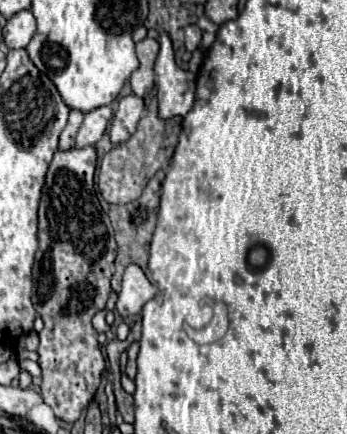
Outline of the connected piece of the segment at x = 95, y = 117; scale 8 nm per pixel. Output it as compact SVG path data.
M108 105L92 109L90 113L84 113L84 121L76 135L76 147L96 145L96 141L102 137L104 129L106 129L110 117L112 117L112 109Z

